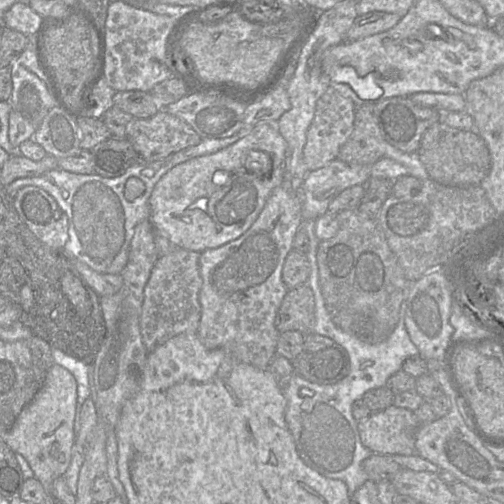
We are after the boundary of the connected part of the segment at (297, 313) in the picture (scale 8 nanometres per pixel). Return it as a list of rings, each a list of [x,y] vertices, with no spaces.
[[[306,284],[288,289],[278,309],[275,326],[281,332],[313,333],[315,325],[314,294]]]

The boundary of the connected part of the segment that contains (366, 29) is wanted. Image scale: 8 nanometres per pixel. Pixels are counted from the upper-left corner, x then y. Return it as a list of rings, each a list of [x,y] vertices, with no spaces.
[[[370,12],[358,15],[347,31],[345,41],[355,41],[367,36],[387,31],[394,27],[400,16],[388,12]]]

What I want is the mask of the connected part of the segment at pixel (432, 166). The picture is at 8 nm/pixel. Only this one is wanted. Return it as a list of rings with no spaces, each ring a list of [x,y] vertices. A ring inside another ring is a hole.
[[[443,122],[430,126],[422,136],[417,154],[430,179],[446,186],[476,186],[491,168],[487,144],[474,130],[460,130]]]

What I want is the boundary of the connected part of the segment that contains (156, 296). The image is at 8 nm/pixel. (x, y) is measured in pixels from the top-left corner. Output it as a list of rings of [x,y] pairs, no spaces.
[[[177,248],[159,257],[152,268],[144,289],[140,315],[140,331],[148,353],[177,335],[197,334],[201,318],[199,293],[202,286],[199,257],[198,252]]]

